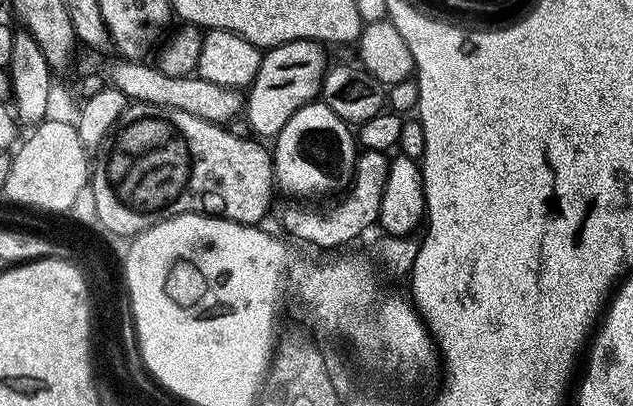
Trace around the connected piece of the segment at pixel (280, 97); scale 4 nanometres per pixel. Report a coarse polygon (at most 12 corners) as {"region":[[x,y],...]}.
{"region":[[321,43],[271,46],[244,98],[257,137],[274,138],[319,97]]}

